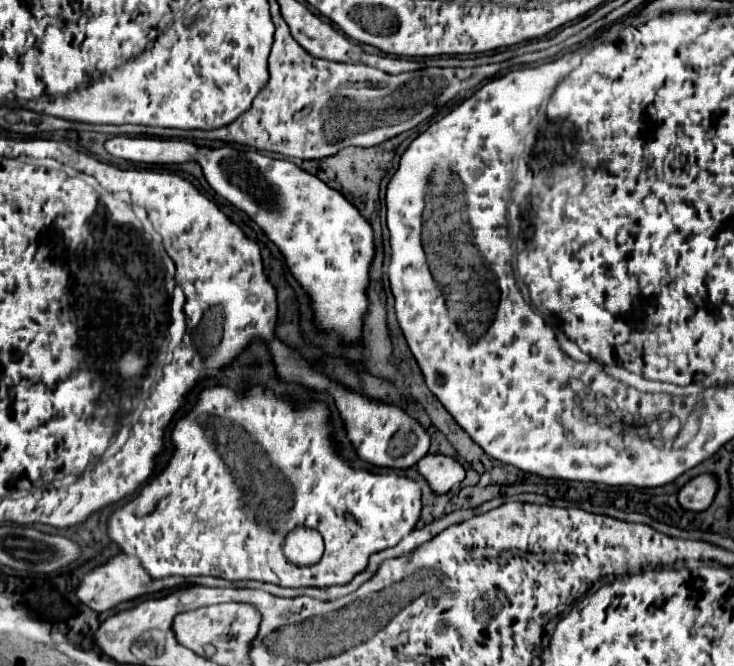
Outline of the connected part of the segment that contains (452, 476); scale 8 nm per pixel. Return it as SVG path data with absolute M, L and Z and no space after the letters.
M425 456L417 462L417 470L427 480L433 494L447 494L465 478L463 466L449 456Z

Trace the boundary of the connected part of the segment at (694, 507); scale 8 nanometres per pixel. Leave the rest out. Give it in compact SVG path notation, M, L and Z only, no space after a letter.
M701 474L693 480L689 480L681 490L679 490L679 504L683 510L689 512L703 512L711 506L713 496L717 492L717 482L711 474Z

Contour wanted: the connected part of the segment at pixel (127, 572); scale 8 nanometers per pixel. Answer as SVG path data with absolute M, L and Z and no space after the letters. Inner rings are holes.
M119 554L119 556L111 558L107 564L103 564L99 568L91 570L89 574L85 574L85 578L83 578L83 582L81 582L79 590L77 590L77 596L79 596L79 600L83 604L93 608L95 612L107 612L107 610L115 608L121 602L129 602L129 600L135 600L139 596L153 594L153 592L159 592L159 590L165 590L165 588L173 588L171 578L153 580L143 570L143 566L139 564L137 558L127 556L127 554Z

